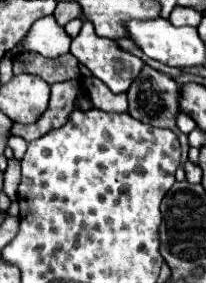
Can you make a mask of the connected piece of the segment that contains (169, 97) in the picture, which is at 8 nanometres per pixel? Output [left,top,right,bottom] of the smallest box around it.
[128,65,180,135]

